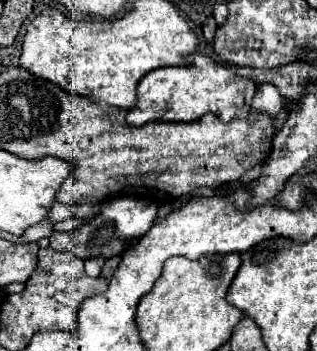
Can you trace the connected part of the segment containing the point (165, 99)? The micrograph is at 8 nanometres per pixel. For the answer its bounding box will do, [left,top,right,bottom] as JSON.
[126,54,256,126]

